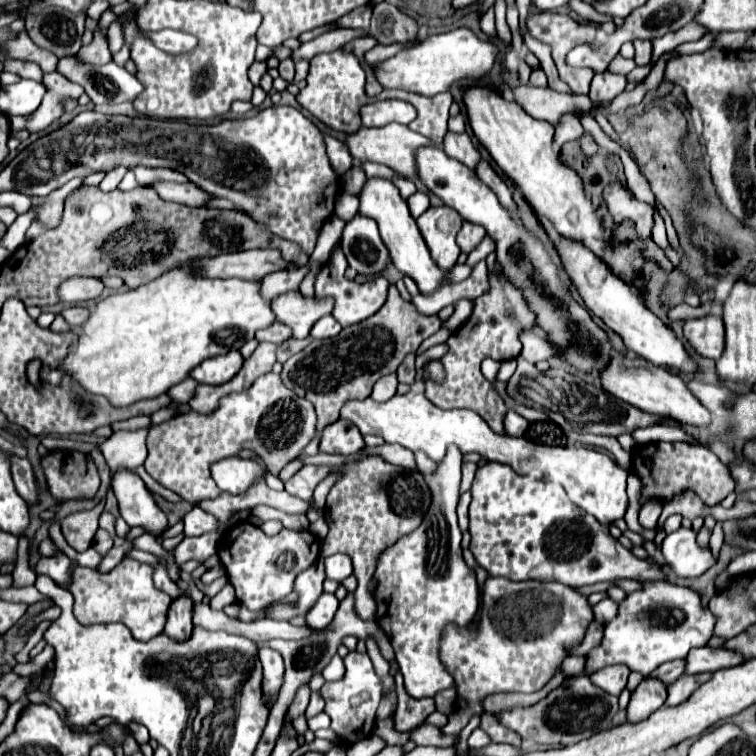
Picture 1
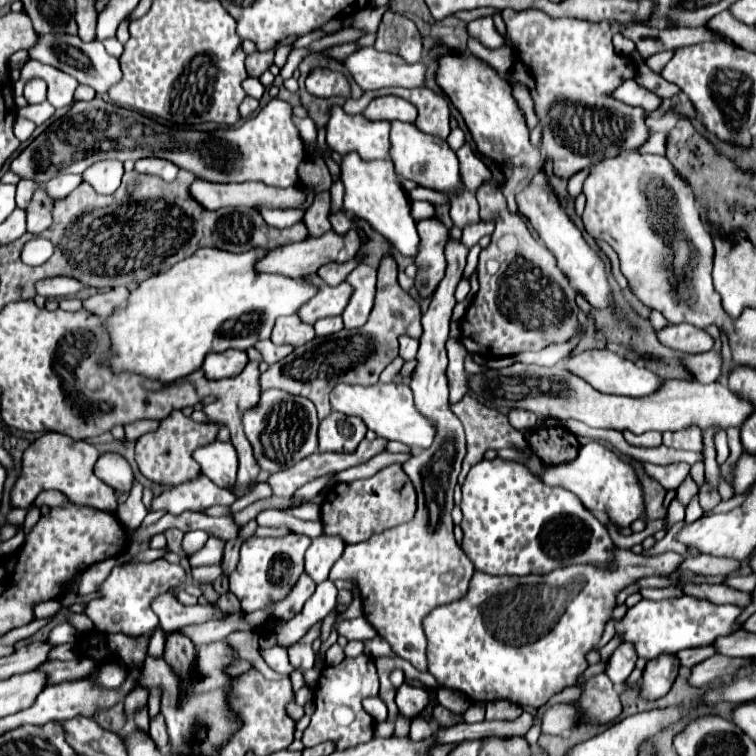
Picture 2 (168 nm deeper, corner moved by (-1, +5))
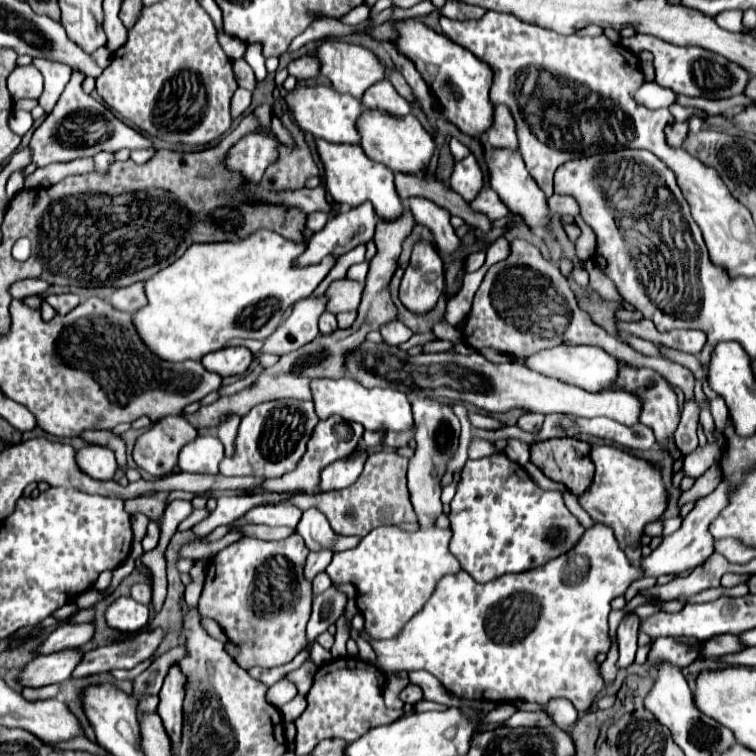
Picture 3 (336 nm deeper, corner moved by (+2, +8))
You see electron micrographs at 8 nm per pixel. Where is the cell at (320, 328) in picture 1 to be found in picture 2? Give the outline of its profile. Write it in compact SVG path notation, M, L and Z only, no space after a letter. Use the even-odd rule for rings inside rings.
M324 317L324 319L318 319L314 323L314 329L316 329L316 335L320 337L326 337L326 335L332 335L332 333L338 333L342 331L342 317Z

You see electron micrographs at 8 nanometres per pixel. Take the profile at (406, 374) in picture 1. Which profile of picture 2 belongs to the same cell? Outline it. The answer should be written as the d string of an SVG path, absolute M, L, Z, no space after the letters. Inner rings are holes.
M400 335L398 337L398 343L400 343L400 357L404 361L410 361L416 357L416 351L418 351L418 339L412 339L408 335Z

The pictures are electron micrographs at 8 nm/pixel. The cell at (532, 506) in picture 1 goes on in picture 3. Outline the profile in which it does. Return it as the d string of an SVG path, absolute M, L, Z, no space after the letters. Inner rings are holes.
M503 452L467 460L467 464L461 470L461 480L457 484L457 494L451 502L451 552L459 560L461 568L469 572L477 582L489 582L493 578L499 578L509 572L525 572L537 566L547 564L549 560L567 554L579 538L585 534L583 524L569 512L569 508L563 502L561 492L555 490L543 490L537 486L523 466L517 462L511 462Z

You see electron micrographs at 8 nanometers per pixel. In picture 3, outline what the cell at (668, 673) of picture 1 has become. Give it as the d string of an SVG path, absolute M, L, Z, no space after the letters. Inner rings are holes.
M721 634L721 636L709 638L707 642L703 642L699 654L703 658L719 658L719 656L725 656L725 654L731 654L731 652L739 652L741 648L743 646L741 646L741 642L739 642L737 636L733 636L733 634Z

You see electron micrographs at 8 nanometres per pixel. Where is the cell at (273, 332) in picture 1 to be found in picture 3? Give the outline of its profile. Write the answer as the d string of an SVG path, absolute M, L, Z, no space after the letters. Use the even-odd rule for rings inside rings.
M325 298L299 300L293 306L293 312L265 340L263 352L281 356L299 350L303 344L311 342L319 334L317 320L323 312L325 312Z

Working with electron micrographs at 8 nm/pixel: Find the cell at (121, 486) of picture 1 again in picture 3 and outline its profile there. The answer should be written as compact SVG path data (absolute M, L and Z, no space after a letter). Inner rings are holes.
M97 444L77 450L77 464L87 476L97 480L111 480L119 468L115 462L113 450L107 446L97 446Z

